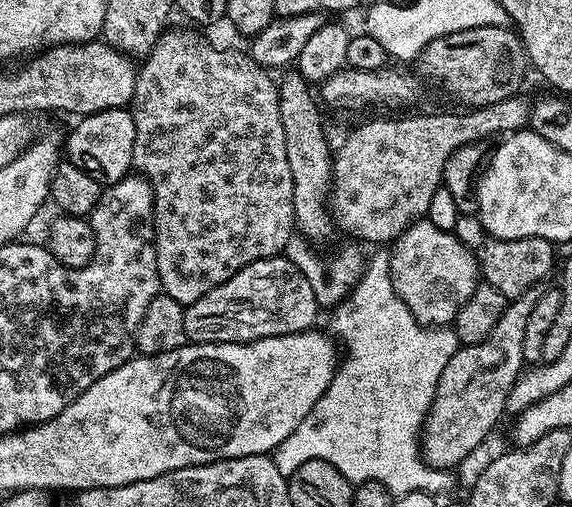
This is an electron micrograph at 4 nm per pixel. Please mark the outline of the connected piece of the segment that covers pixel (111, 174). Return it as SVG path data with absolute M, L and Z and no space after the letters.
M128 108L108 109L82 116L81 121L69 133L69 142L63 149L69 152L67 161L86 172L102 187L114 185L116 181L130 176L135 151L135 119Z

